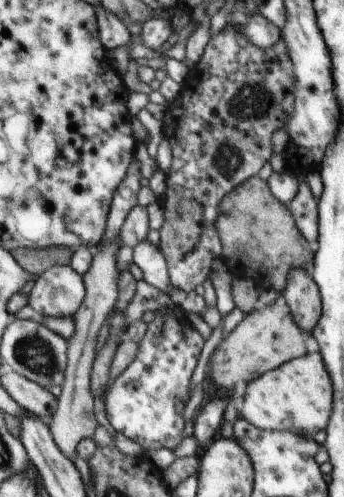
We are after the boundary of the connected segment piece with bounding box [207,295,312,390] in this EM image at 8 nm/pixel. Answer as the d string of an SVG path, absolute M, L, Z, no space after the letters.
M281 295L271 306L259 306L252 312L246 313L244 320L230 332L228 337L221 340L221 343L216 350L214 350L214 352L216 351L216 356L214 356L213 362L209 363L211 368L207 375L209 377L209 374L211 374L217 387L223 386L228 390L232 390L235 388L235 384L240 382L240 380L250 383L252 380L260 378L262 374L276 370L278 366L282 366L282 364L285 364L290 360L305 356L308 353L306 341L311 336L311 332L310 334L308 334L308 332L302 332L302 330L294 324L288 304Z

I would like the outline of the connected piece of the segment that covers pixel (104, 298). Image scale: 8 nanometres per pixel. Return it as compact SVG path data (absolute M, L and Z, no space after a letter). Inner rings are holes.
M120 240L114 244L104 244L96 248L93 253L92 264L86 274L82 276L85 286L84 302L73 317L74 334L68 338L67 366L62 384L62 394L57 399L56 412L47 421L50 433L56 446L68 460L76 456L78 444L93 436L94 430L98 428L98 420L94 416L94 396L90 392L90 376L96 354L96 342L98 332L109 316L118 300L118 250L122 247Z

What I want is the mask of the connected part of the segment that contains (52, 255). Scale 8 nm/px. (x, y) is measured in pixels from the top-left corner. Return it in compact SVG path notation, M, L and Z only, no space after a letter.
M64 246L38 250L16 248L11 254L23 270L36 278L55 265L70 265L73 256L72 250Z

